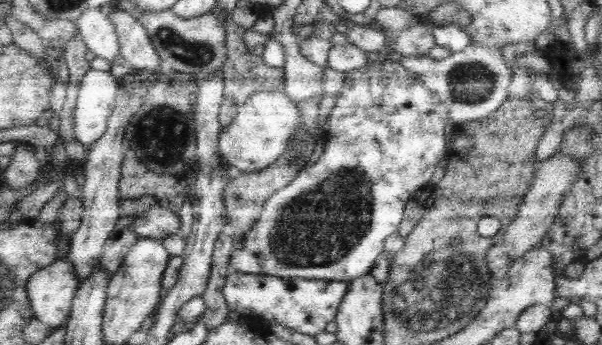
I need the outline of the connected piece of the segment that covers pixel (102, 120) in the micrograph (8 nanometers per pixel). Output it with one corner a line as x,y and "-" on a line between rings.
90,69
82,78
74,110
74,132
86,151
106,132
118,92
118,79
110,71

